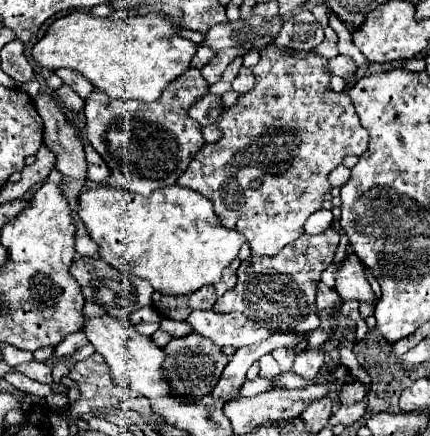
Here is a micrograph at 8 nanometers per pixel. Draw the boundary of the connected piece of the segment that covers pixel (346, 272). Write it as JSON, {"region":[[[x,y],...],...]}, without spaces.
{"region":[[[353,253],[335,277],[335,291],[343,301],[359,301],[359,303],[375,303],[375,293],[363,273],[363,265],[359,257]]]}

